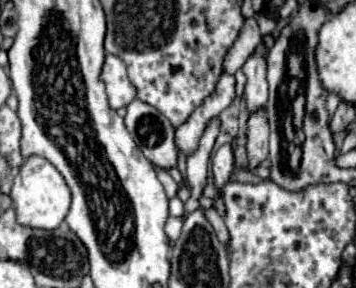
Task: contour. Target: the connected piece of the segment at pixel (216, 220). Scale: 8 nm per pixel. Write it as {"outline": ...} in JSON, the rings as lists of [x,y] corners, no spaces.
{"outline":[[[209,207],[209,209],[205,209],[203,213],[205,213],[207,221],[213,225],[219,241],[221,241],[221,243],[227,243],[227,241],[229,241],[229,233],[227,233],[227,229],[225,229],[225,223],[223,223],[223,217],[219,215],[219,211],[217,211],[215,207]]]}

